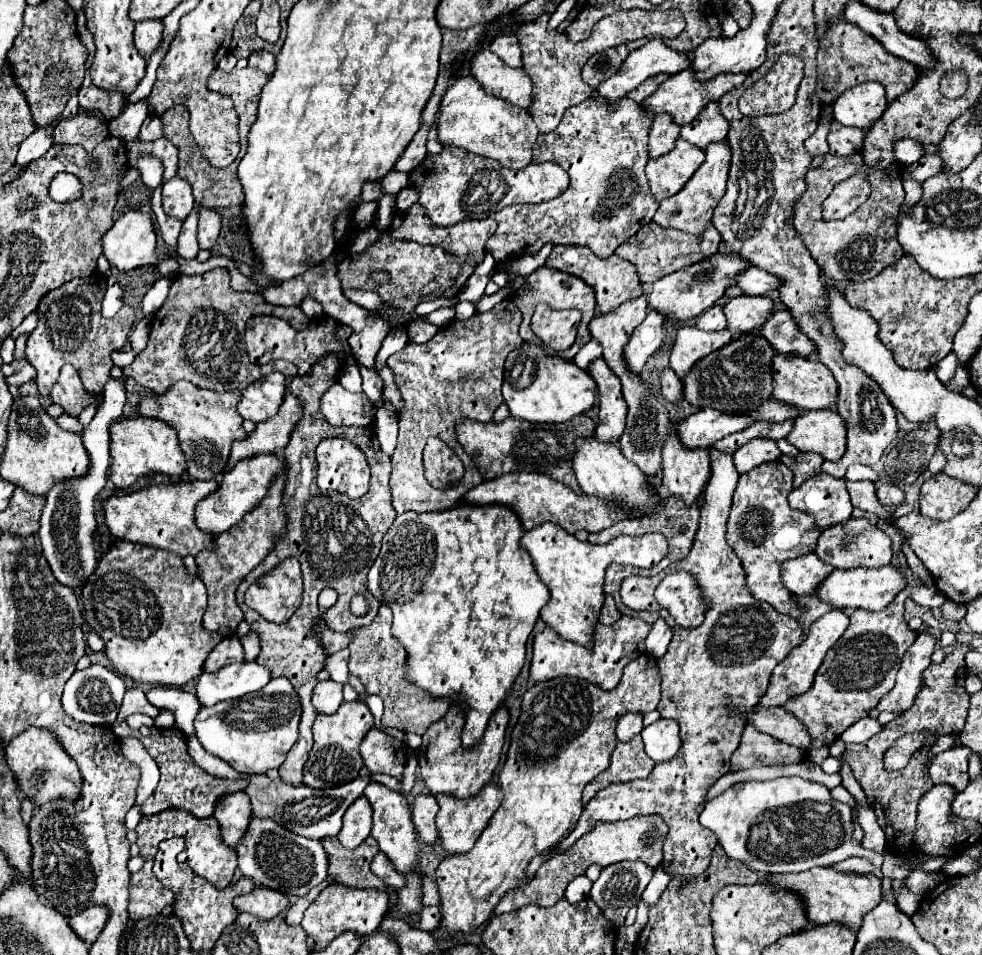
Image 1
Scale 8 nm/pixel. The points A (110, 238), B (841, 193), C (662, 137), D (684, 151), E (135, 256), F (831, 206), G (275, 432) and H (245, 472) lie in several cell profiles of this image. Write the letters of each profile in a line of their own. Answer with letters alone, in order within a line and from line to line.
A E
B F
C
D
G
H

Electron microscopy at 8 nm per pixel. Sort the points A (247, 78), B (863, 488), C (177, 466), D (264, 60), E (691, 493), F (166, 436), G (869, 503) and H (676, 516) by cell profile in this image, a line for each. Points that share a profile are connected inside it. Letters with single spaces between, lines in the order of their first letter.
A
B G
C F
D
E
H

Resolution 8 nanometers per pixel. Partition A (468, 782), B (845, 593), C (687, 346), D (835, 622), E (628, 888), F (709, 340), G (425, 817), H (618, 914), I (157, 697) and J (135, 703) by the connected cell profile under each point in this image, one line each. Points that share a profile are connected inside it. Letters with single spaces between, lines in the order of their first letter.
A
B
C F
D
E H
G
I
J

